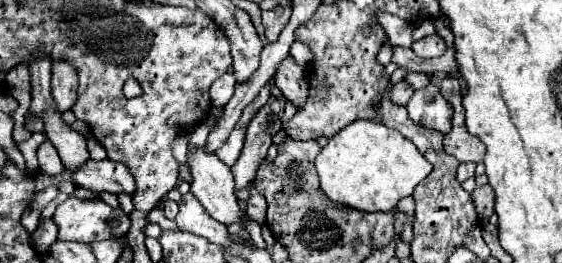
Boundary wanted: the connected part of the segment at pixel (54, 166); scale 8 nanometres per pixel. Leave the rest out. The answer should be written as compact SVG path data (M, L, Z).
M45 141L45 143L39 145L37 157L39 157L39 169L41 169L41 173L59 175L65 169L63 163L61 163L61 159L59 159L59 153L55 151L55 147L49 141Z

